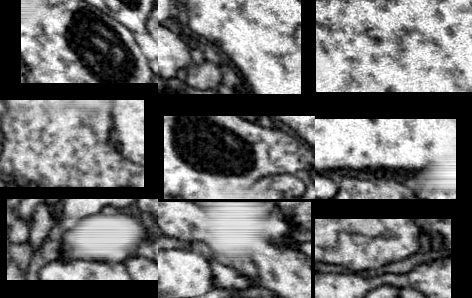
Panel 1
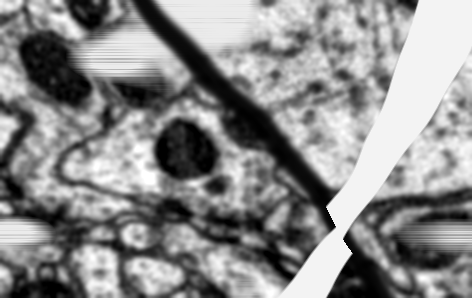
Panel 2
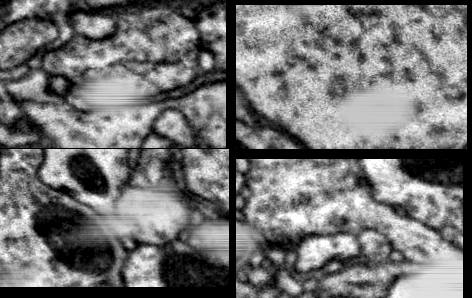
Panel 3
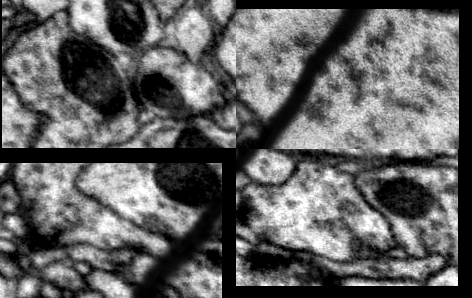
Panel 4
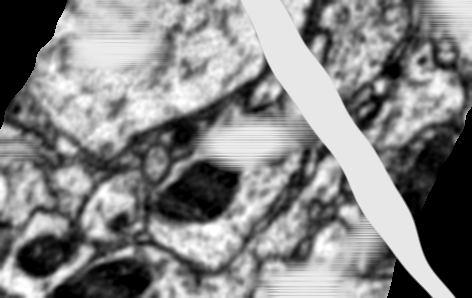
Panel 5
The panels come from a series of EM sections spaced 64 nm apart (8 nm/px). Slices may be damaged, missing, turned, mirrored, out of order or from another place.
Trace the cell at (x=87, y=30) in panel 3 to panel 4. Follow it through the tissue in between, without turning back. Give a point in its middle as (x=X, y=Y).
(x=263, y=164)

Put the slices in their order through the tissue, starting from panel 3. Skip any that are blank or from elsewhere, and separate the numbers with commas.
3, 1, 5, 4, 2

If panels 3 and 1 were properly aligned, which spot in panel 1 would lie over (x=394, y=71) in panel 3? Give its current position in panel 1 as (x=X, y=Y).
(x=408, y=61)

